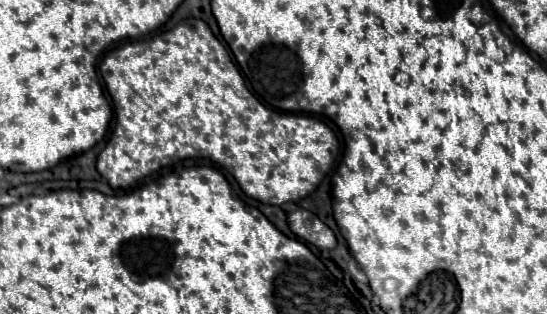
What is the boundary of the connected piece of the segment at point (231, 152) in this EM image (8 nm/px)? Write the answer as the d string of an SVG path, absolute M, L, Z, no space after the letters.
M192 19L192 25L180 23L162 35L110 51L100 63L100 73L114 103L116 129L98 155L96 169L114 189L128 189L152 171L182 159L208 159L232 173L248 197L266 205L282 205L312 193L340 151L336 135L322 121L308 115L270 111L256 101L228 51L202 19Z

